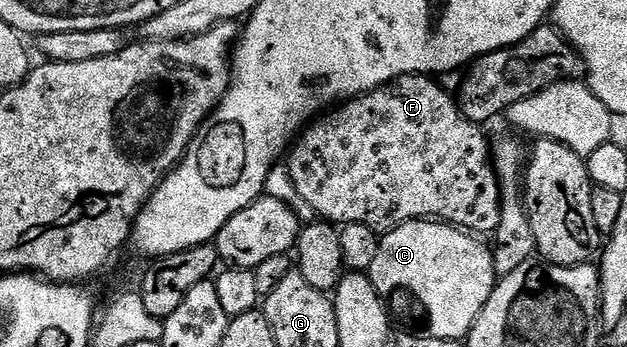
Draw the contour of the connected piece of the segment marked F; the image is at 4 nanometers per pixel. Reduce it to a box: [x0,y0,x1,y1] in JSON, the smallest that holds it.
[286,73,500,235]

